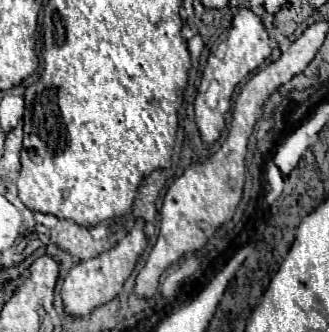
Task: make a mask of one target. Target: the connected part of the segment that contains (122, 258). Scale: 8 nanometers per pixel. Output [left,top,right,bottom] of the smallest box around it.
[61,220,147,316]

